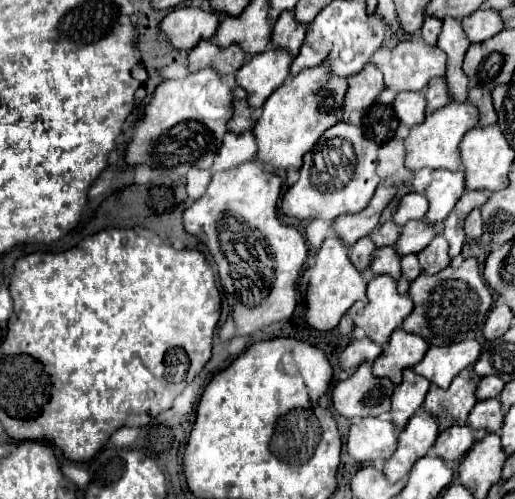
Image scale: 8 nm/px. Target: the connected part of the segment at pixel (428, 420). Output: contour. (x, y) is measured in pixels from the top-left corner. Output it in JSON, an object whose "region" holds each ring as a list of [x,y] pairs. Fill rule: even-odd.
{"region":[[[428,412],[420,416],[414,414],[408,426],[398,436],[396,452],[384,462],[384,474],[390,482],[404,480],[414,466],[414,462],[426,456],[438,438],[438,424],[436,418]]]}

